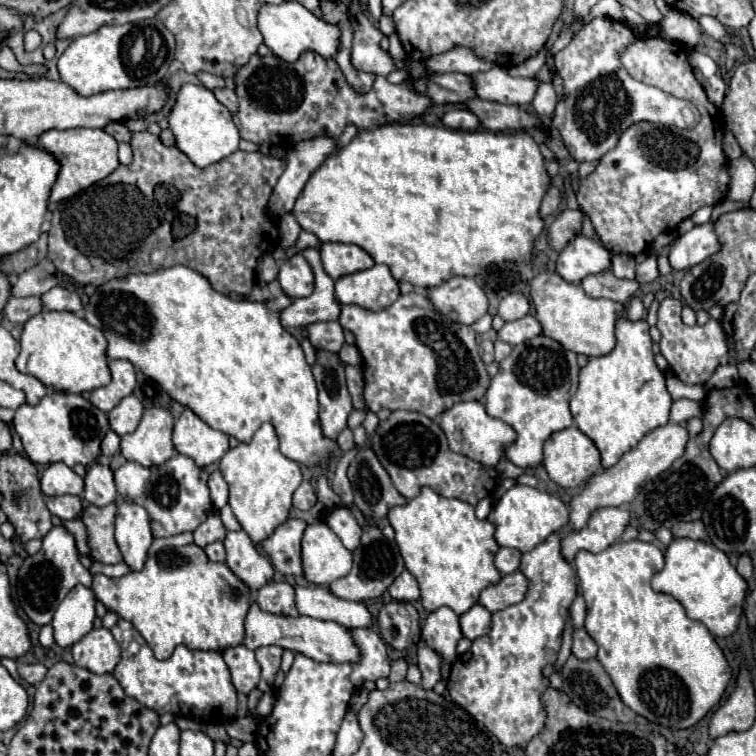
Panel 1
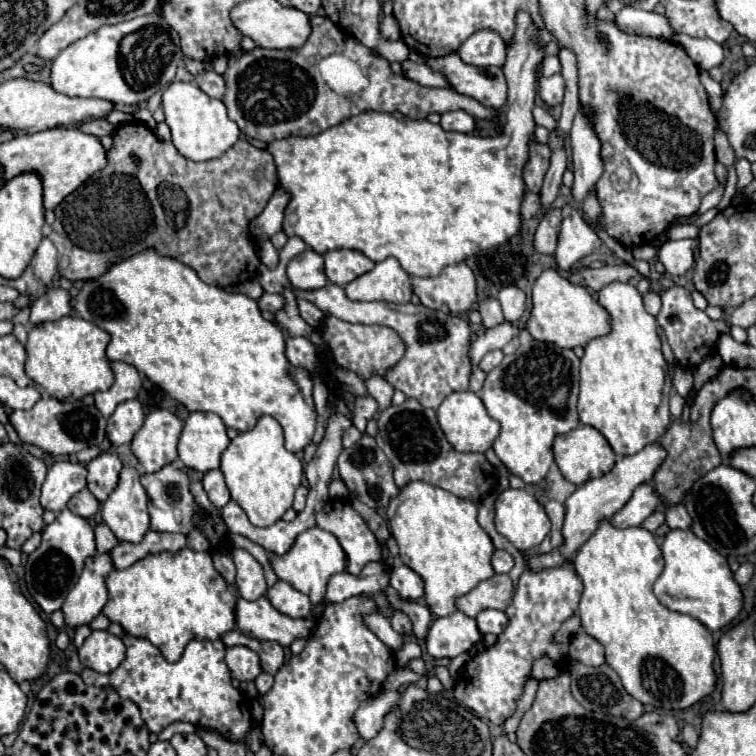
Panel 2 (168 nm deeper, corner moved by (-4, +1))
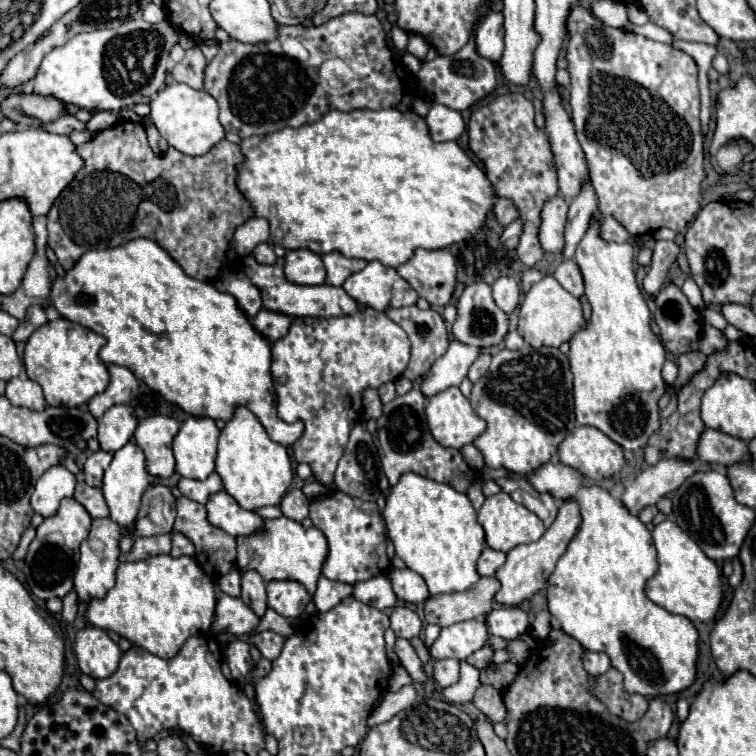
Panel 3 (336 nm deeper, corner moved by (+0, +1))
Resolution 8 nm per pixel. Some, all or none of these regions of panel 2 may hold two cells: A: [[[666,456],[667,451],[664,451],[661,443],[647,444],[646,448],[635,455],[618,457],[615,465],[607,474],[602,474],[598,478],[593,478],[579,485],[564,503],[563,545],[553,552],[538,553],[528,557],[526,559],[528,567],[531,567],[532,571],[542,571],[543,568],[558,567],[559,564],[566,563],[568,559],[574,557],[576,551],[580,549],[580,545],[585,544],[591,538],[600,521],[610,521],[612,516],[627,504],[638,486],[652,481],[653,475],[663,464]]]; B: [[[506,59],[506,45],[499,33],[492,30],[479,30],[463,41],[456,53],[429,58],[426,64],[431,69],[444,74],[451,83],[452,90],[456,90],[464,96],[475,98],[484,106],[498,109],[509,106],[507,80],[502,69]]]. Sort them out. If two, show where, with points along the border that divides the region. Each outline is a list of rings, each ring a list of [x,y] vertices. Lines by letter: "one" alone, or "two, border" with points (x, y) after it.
A: one
B: two, border (455, 53), (471, 65), (496, 65), (501, 67)

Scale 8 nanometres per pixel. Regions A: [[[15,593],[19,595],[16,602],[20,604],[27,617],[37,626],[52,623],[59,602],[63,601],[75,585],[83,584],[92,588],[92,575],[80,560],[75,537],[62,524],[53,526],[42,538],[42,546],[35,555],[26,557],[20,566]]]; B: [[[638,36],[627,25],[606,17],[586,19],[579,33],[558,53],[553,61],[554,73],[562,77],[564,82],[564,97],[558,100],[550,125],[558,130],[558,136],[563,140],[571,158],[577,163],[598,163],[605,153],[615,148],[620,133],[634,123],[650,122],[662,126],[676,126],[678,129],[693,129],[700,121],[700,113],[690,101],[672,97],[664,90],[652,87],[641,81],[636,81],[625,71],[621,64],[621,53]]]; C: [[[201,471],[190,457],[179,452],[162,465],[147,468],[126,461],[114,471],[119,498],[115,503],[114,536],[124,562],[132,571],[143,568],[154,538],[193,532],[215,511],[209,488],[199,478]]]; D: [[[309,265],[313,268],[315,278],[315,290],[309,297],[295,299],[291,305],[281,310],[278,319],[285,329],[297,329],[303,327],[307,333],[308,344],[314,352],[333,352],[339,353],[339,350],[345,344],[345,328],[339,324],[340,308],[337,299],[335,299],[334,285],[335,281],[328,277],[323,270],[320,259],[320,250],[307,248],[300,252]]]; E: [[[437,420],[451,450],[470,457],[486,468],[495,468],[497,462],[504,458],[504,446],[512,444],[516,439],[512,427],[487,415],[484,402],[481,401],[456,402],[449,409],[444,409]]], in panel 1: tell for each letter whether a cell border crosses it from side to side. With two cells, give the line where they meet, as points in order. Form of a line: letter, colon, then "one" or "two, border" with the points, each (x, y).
A: one
B: one
C: two, border (119, 499), (121, 497), (129, 498), (144, 508), (148, 515), (153, 538)
D: two, border (337, 321), (311, 322), (303, 327)
E: one

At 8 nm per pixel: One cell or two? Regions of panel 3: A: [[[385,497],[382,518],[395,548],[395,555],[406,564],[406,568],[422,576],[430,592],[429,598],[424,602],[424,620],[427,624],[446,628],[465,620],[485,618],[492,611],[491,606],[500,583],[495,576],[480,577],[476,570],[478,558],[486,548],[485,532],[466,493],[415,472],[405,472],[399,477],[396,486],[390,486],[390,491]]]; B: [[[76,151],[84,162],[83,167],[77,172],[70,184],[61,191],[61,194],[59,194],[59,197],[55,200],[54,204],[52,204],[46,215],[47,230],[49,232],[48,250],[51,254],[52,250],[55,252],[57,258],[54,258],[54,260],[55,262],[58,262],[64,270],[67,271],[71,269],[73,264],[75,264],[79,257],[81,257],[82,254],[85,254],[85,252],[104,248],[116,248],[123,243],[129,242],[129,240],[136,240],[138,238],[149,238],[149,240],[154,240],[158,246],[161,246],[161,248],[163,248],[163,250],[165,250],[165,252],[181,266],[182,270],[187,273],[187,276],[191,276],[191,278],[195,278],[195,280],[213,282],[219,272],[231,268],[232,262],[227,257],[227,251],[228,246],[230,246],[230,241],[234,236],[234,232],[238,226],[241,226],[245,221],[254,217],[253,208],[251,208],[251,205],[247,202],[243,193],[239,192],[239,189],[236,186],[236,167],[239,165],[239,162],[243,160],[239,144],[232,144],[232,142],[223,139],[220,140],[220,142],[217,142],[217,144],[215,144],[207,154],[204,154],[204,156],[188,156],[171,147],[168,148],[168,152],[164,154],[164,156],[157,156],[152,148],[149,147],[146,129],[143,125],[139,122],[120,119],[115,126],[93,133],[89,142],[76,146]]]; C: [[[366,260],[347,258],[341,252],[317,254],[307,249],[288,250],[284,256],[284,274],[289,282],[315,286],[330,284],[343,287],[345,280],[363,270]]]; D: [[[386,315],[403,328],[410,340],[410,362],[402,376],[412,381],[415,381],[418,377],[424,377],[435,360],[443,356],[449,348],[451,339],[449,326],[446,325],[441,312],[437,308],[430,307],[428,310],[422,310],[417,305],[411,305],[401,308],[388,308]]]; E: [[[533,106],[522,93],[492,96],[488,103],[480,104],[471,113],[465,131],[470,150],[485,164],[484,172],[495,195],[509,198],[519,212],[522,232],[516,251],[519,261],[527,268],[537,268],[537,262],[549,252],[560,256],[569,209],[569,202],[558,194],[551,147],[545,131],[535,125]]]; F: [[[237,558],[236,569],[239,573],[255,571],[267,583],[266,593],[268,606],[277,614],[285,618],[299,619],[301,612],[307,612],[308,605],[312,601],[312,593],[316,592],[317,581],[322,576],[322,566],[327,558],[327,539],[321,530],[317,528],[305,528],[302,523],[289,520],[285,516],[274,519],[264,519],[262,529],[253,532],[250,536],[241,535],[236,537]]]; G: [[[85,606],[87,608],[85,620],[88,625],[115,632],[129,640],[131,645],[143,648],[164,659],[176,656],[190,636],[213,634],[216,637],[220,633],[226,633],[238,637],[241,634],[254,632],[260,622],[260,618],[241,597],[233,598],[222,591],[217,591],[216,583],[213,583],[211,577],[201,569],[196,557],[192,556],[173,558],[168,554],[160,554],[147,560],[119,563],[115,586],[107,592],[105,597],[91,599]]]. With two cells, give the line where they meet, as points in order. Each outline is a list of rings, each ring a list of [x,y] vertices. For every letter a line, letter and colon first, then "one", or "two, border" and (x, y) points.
A: two, border (480, 577), (475, 583), (461, 591), (439, 593), (434, 596), (429, 595)
B: one
C: two, border (322, 255), (324, 269), (325, 282)
D: one
E: two, border (557, 192), (542, 204), (539, 213), (540, 223), (537, 230), (537, 239), (545, 255)
F: two, border (267, 583), (272, 579), (295, 579), (310, 594)
G: two, border (217, 591), (212, 621), (210, 623), (210, 633)

